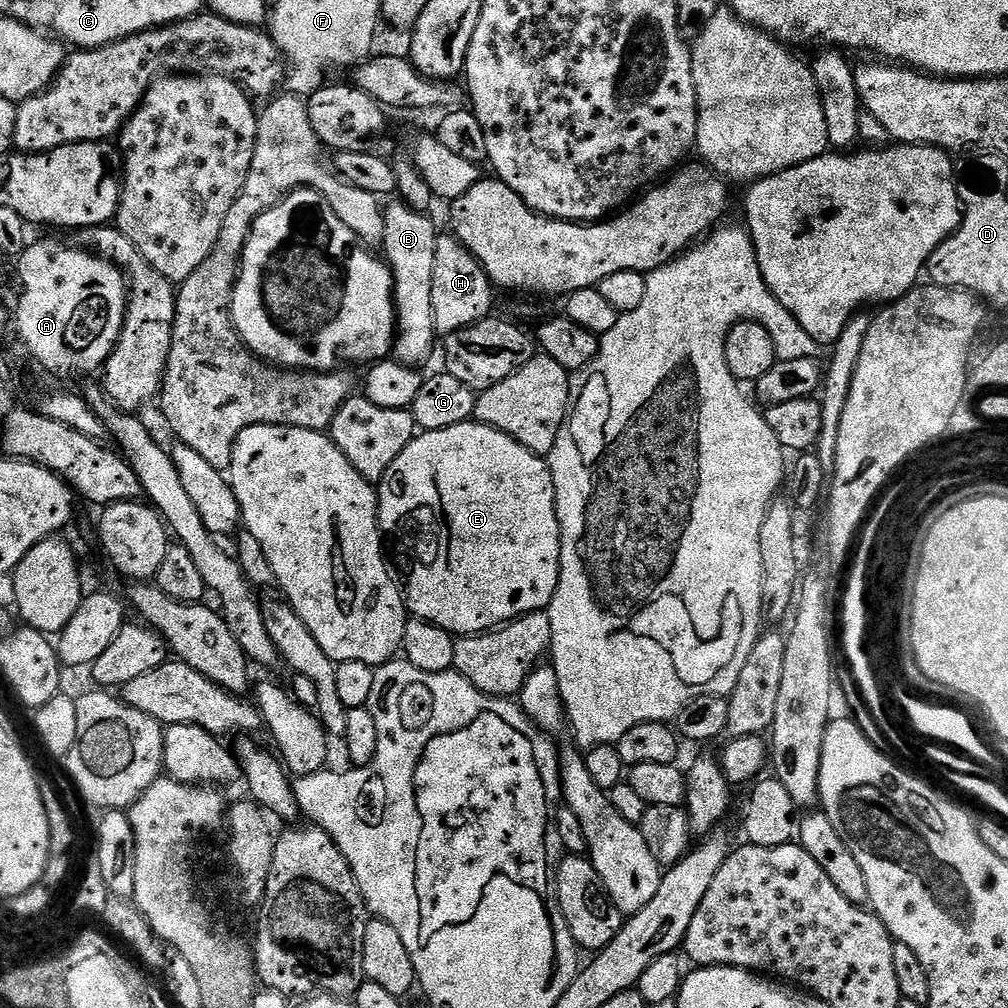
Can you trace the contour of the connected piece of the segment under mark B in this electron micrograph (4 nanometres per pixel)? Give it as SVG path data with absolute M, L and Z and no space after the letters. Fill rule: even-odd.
M395 202L384 208L384 243L382 256L392 270L392 295L396 297L398 339L394 358L400 364L419 369L438 348L434 326L434 250L438 229L431 215L414 210L408 204Z

